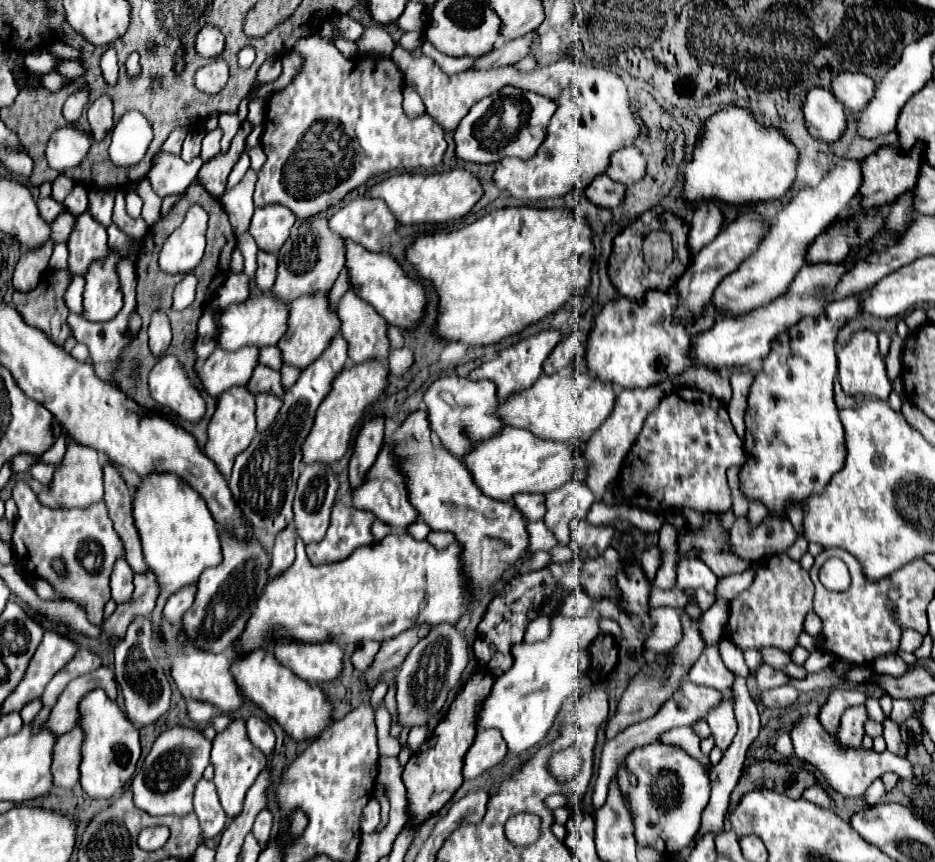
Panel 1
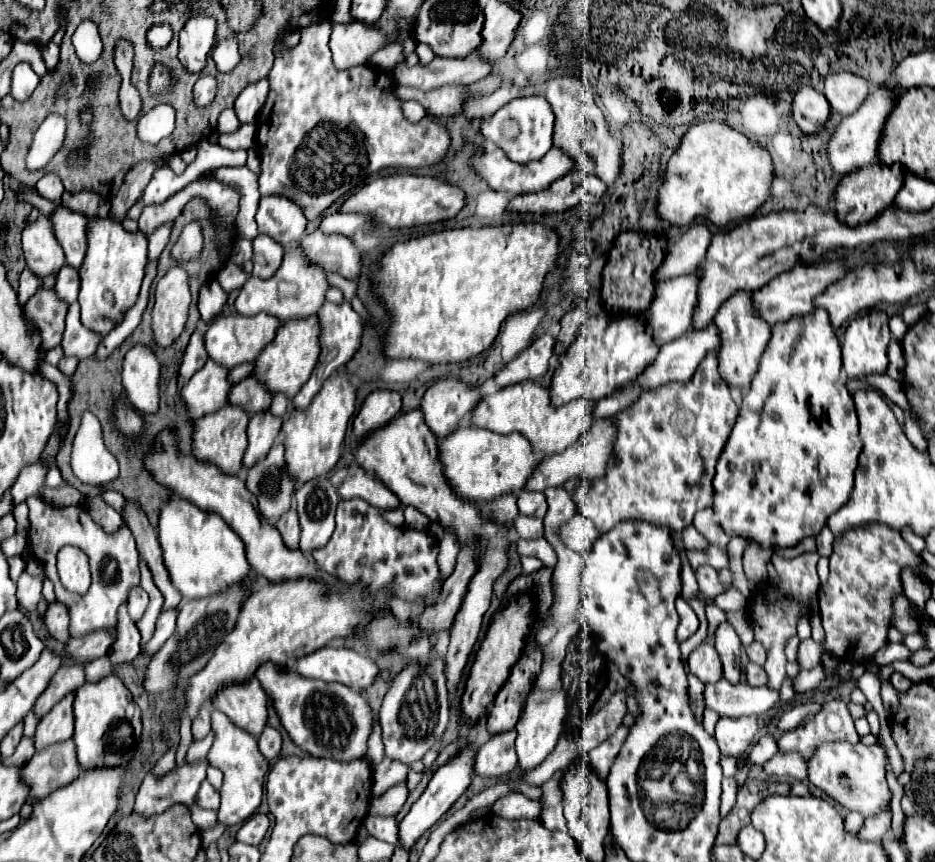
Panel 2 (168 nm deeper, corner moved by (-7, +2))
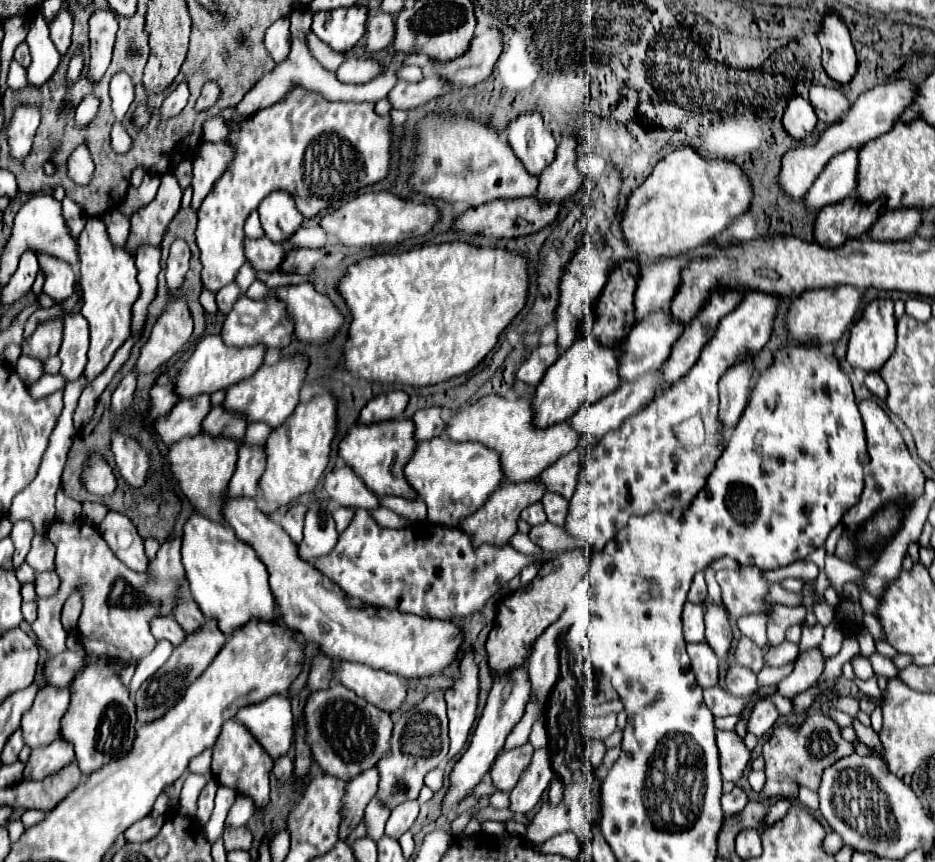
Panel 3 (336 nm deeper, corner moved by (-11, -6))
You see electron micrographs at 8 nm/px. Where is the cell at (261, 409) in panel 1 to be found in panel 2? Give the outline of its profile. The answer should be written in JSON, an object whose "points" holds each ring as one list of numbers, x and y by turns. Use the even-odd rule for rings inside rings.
{"points":[[269,410,251,416,247,426,249,444,243,456,243,472,247,472,251,466,255,466,255,462,267,456,267,450,271,450,279,432,281,432,281,418,271,416]]}

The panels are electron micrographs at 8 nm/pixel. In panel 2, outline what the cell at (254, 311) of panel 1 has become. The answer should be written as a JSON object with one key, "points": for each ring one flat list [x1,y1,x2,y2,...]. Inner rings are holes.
{"points":[[259,314,255,318,245,318,245,316,219,316,211,322,211,326,205,332,205,350,209,358,223,368,231,370,243,362,253,362,257,354,275,338,275,332,279,328,279,320,271,318,267,314]]}

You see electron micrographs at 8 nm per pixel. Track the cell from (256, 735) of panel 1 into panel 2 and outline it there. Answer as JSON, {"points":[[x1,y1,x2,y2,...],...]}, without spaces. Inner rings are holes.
{"points":[[265,728,265,732,259,736,259,750,267,760,275,760,281,752,281,734,275,728]]}

